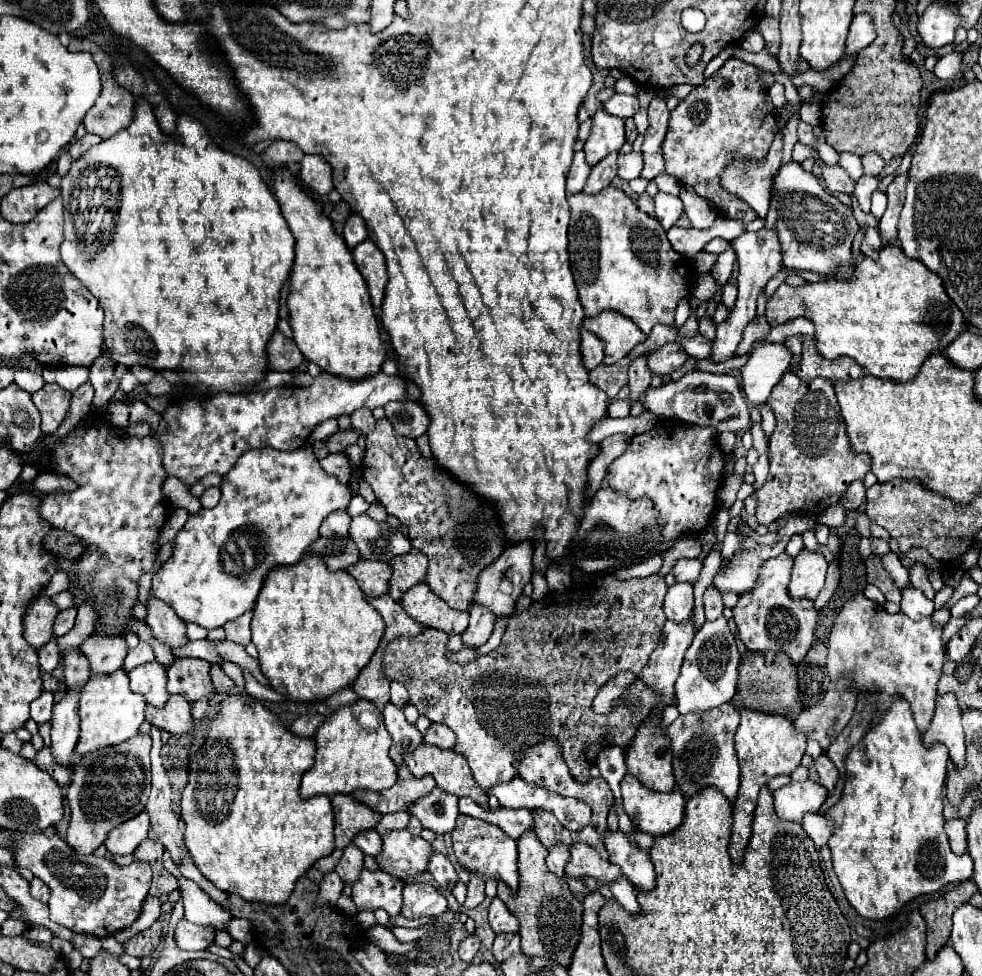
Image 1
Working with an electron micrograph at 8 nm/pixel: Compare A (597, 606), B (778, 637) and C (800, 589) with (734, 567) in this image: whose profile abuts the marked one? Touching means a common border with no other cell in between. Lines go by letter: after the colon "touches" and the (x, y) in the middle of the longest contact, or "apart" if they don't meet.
A: apart
B: touches (758, 577)
C: apart

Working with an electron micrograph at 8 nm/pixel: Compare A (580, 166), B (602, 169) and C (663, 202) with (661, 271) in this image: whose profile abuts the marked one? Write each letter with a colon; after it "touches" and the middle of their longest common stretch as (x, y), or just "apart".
A: touches (575, 193)
B: touches (595, 193)
C: touches (659, 224)

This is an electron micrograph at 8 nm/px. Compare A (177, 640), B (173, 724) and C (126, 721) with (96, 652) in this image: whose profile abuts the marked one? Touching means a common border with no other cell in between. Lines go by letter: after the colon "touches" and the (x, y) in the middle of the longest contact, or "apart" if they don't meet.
A: apart
B: apart
C: touches (107, 674)

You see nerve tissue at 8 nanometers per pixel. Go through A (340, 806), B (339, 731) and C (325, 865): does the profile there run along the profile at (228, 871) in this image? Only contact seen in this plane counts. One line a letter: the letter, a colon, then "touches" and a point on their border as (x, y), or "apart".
A: touches (334, 822)
B: touches (305, 772)
C: touches (323, 856)

